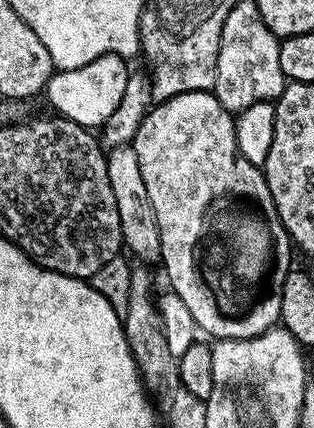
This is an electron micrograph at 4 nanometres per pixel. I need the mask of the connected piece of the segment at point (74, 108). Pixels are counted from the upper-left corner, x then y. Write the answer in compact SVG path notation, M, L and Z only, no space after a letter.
M107 53L94 59L94 63L86 63L86 67L53 72L46 86L46 98L59 116L83 125L89 131L95 130L95 125L96 128L104 126L106 119L110 119L118 108L122 94L126 92L126 79L130 72L128 65L125 58Z

